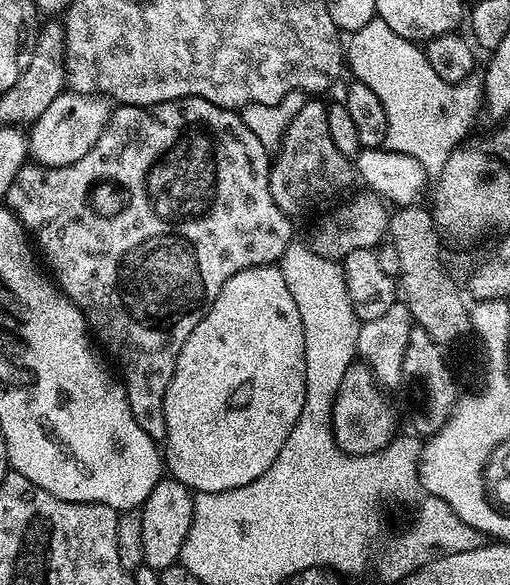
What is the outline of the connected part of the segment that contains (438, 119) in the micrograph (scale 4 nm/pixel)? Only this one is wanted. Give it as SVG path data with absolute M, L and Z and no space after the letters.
M377 18L349 33L344 60L353 79L373 90L384 106L384 114L388 114L385 147L416 158L426 173L441 172L455 148L471 135L470 126L483 111L483 85L474 78L458 84L444 82L415 41L400 38L396 30Z

